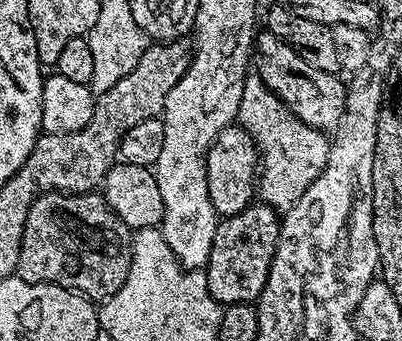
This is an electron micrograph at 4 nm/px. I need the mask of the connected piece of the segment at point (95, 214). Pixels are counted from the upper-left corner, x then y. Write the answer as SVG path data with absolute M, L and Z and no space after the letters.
M97 192L38 194L27 212L27 224L21 241L21 255L17 261L16 273L20 277L28 278L30 282L55 282L70 287L94 300L108 295L118 285L119 271L123 266L121 234L117 231L119 219L115 211L99 195Z

